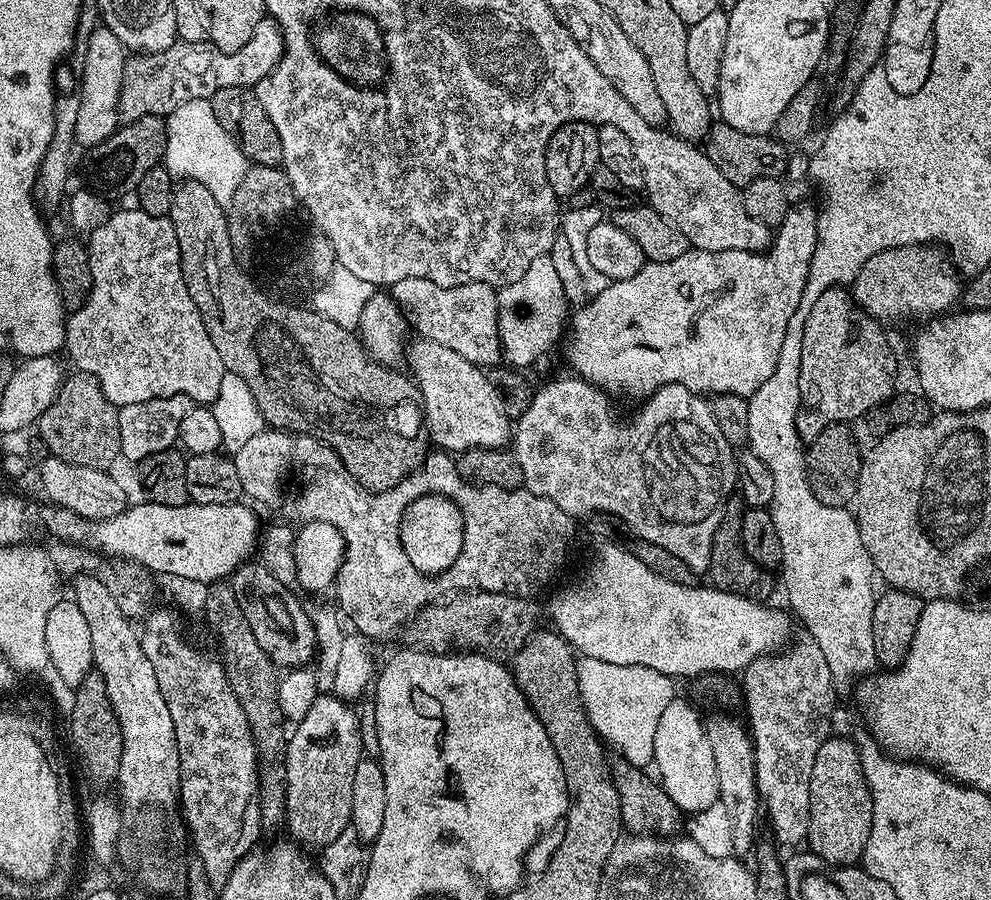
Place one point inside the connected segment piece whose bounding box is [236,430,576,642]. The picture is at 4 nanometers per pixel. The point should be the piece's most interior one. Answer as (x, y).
(516, 540)

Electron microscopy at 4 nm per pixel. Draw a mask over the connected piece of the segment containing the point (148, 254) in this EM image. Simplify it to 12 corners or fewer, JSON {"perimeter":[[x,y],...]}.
{"perimeter":[[167,216],[86,240],[64,348],[114,405],[212,406],[224,363]]}

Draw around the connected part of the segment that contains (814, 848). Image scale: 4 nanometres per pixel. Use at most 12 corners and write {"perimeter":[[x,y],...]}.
{"perimeter":[[828,737],[810,774],[809,851],[855,865],[873,800],[851,739]]}

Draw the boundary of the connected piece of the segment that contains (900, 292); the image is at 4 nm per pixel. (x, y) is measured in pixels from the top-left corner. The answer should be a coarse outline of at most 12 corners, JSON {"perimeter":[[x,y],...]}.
{"perimeter":[[935,243],[874,254],[850,285],[873,320],[942,314],[961,273]]}

